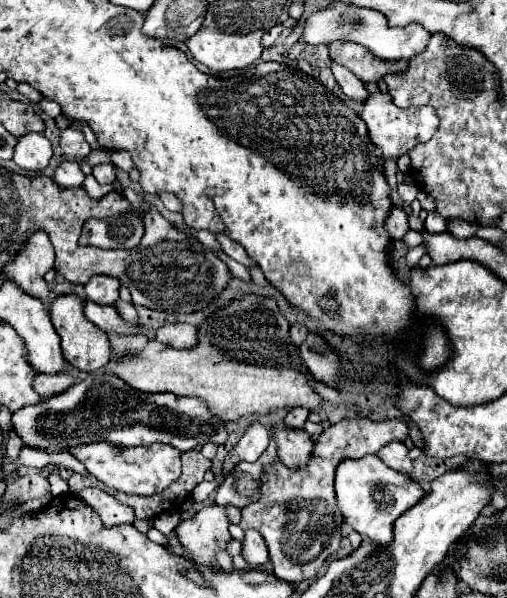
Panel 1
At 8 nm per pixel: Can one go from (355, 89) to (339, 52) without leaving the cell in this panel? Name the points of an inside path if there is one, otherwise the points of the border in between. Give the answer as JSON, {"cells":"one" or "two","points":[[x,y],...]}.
{"cells":"two","points":[[331,62],[347,67],[354,75],[356,75],[356,77],[358,77],[360,81],[363,81],[365,84]]}

